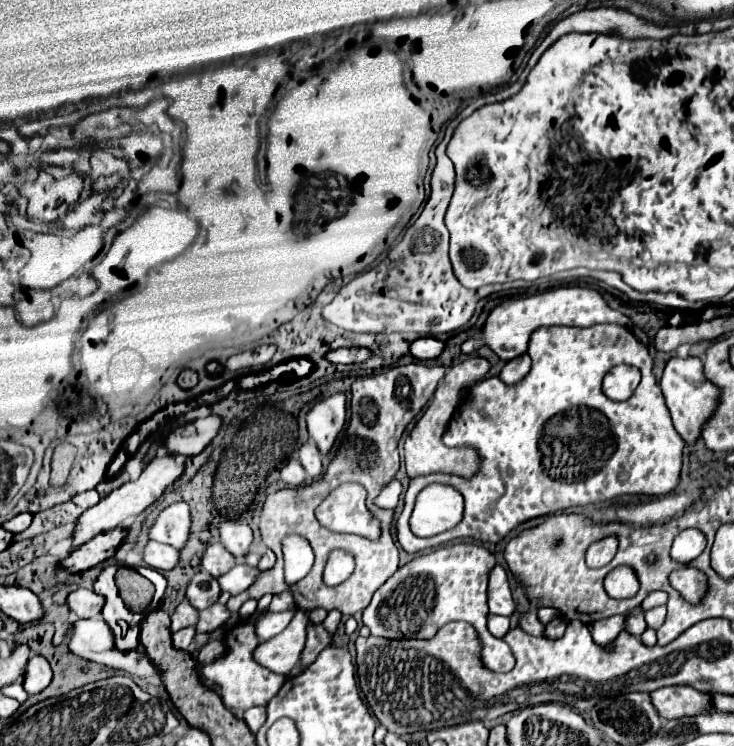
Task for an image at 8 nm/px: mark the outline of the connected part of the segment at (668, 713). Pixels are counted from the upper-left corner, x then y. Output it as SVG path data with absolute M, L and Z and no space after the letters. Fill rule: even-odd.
M666 686L654 690L650 696L660 718L666 720L716 712L712 706L712 694L700 694L700 690L692 690L692 686Z

